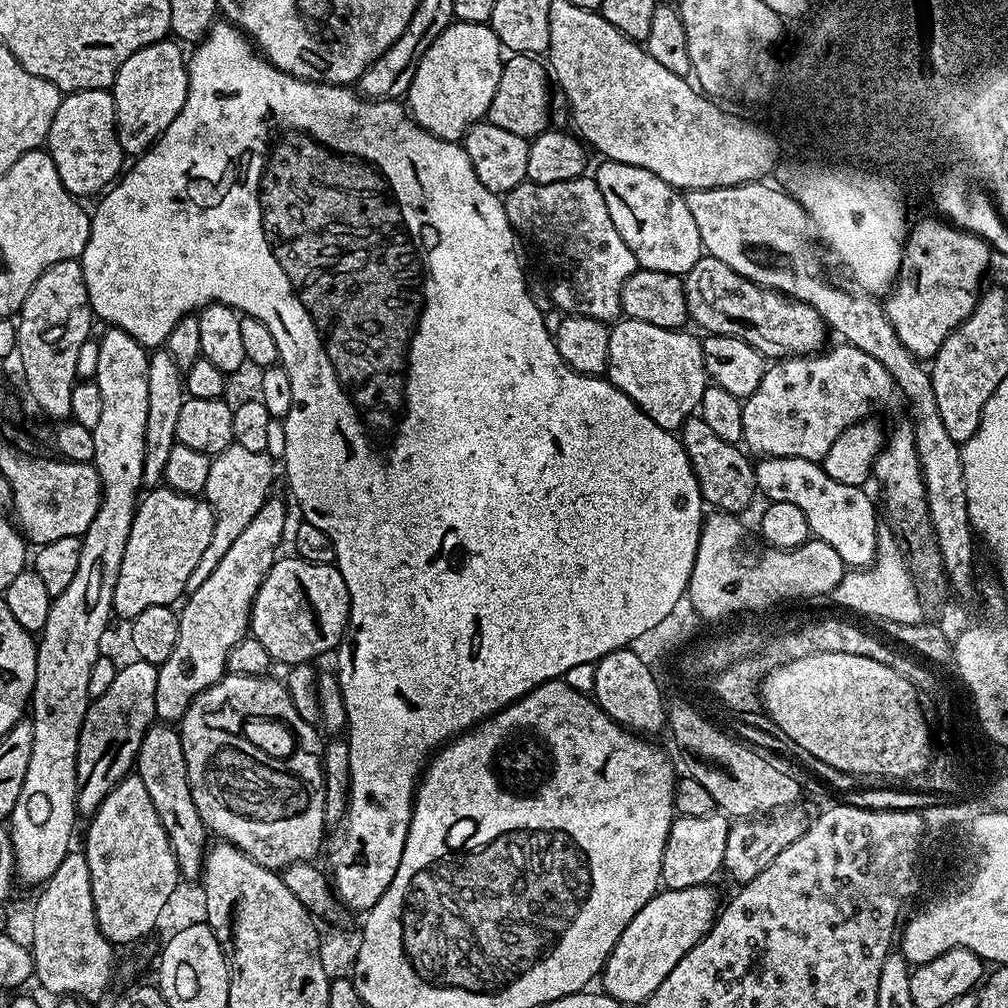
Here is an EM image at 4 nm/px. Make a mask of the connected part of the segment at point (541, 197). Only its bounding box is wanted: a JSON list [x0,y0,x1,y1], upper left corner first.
[503,175,638,322]

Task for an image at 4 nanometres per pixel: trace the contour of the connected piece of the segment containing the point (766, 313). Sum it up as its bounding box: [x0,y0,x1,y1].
[682,254,826,362]

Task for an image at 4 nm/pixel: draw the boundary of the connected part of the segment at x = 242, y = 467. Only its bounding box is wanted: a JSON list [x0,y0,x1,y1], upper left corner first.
[202,442,275,561]

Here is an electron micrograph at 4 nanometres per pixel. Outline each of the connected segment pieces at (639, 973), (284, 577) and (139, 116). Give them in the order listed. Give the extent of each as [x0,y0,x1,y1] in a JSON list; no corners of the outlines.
[[602,884,721,1006],[250,554,348,666],[110,38,188,158]]

